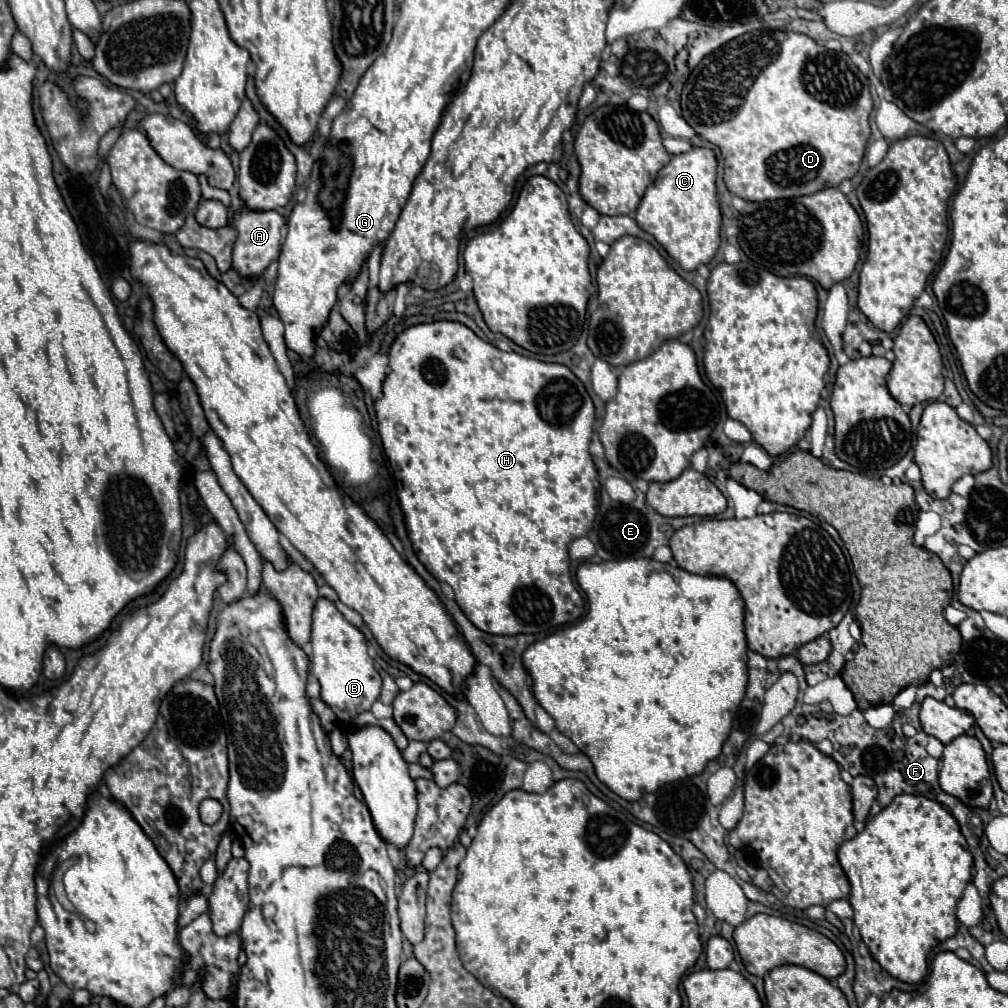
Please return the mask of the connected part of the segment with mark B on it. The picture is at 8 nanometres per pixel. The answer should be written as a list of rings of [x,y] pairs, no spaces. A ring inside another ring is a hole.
[[[320,598],[312,614],[312,672],[320,682],[320,698],[326,702],[342,730],[352,730],[352,720],[372,708],[380,696],[382,678],[368,656],[364,634],[352,626],[334,606],[332,600]]]

